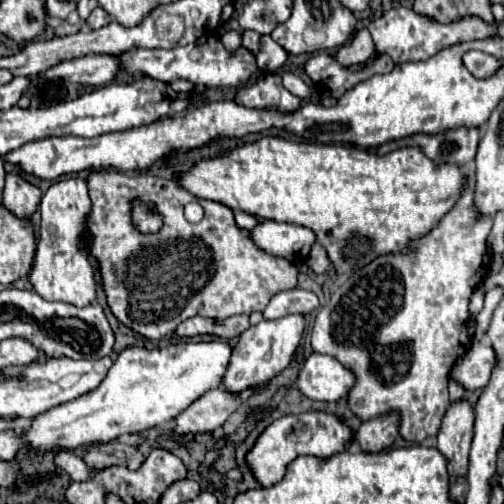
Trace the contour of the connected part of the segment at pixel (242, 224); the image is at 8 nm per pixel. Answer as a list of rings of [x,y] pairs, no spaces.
[[[236,211],[234,217],[236,217],[238,227],[244,229],[244,231],[252,231],[252,229],[258,225],[258,219],[256,219],[254,215],[248,215],[248,213],[242,213],[242,211]]]

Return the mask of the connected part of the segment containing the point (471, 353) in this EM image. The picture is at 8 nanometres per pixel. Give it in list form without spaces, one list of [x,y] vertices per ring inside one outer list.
[[[480,341],[474,343],[466,351],[466,355],[452,365],[448,379],[454,379],[466,391],[476,391],[486,387],[486,381],[490,381],[492,365],[494,365],[494,351],[486,341]]]

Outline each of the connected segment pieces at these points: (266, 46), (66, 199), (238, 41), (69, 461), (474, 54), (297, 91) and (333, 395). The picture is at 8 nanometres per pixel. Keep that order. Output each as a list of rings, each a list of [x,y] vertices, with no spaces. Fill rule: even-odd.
[[[270,35],[260,37],[260,49],[258,49],[256,59],[258,59],[258,67],[262,71],[274,73],[276,69],[280,69],[280,65],[284,65],[286,57],[288,57],[288,53],[276,41],[272,41]]]
[[[80,177],[62,179],[52,183],[40,199],[40,241],[34,255],[34,265],[28,273],[28,281],[34,291],[46,301],[64,301],[76,307],[90,305],[96,299],[96,281],[88,261],[86,247],[80,237],[90,213],[90,197],[86,181]]]
[[[230,29],[230,31],[226,31],[226,33],[222,35],[222,43],[226,45],[226,49],[230,49],[230,51],[236,51],[236,49],[242,45],[242,35],[240,35],[238,31]]]
[[[60,449],[54,453],[54,463],[58,469],[66,471],[74,481],[86,481],[90,477],[90,471],[86,463],[80,459],[80,453],[74,449]]]
[[[468,51],[464,55],[464,65],[474,77],[490,77],[490,73],[494,73],[498,69],[498,65],[502,65],[502,61],[498,61],[496,57],[490,57],[482,51]]]
[[[284,73],[284,75],[282,75],[282,81],[284,81],[284,87],[286,87],[290,93],[294,93],[294,95],[298,95],[298,97],[302,97],[302,99],[310,99],[310,97],[312,97],[312,89],[310,89],[300,77],[296,77],[296,75],[292,75],[292,73]]]
[[[320,353],[308,355],[296,377],[296,387],[300,393],[314,401],[338,401],[346,397],[350,385],[354,385],[354,375],[350,369]]]

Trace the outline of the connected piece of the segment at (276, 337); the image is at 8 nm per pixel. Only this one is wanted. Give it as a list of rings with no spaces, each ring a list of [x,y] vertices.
[[[286,315],[274,321],[260,321],[258,325],[248,327],[236,347],[232,349],[232,359],[228,365],[228,371],[224,375],[224,385],[230,391],[238,391],[238,389],[248,389],[250,385],[258,385],[258,381],[262,381],[262,385],[258,385],[258,389],[266,387],[268,381],[278,375],[284,367],[288,367],[296,347],[302,341],[302,333],[304,333],[304,317],[302,315]]]

